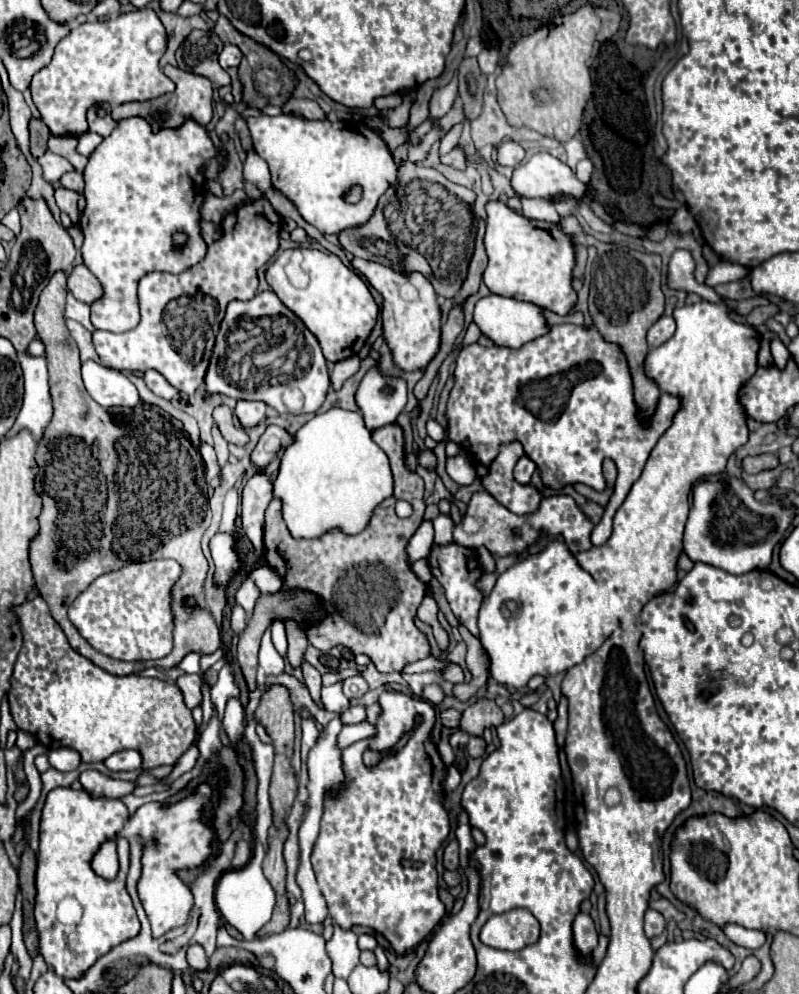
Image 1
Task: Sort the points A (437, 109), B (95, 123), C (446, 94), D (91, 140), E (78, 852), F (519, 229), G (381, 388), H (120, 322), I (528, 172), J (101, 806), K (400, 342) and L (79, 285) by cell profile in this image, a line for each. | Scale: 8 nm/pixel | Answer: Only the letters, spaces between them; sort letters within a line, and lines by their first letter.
A C
B
D
E J
F
G
H
I
K
L

